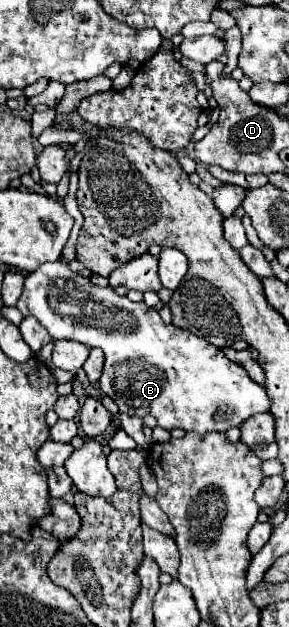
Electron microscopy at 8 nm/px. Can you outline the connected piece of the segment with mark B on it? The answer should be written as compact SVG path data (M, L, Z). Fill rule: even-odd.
M65 261L43 263L37 271L29 273L25 279L25 289L17 301L17 309L23 317L33 315L53 339L79 341L87 347L99 347L105 353L105 367L99 379L101 391L109 395L121 413L145 417L153 415L159 427L171 431L175 427L183 431L197 431L205 435L207 431L227 431L233 425L241 425L245 419L271 409L271 401L265 387L255 383L247 371L223 357L223 351L191 335L175 325L165 325L159 313L145 303L133 303L123 295L117 295L111 287L97 287L87 277L81 277L69 269Z

